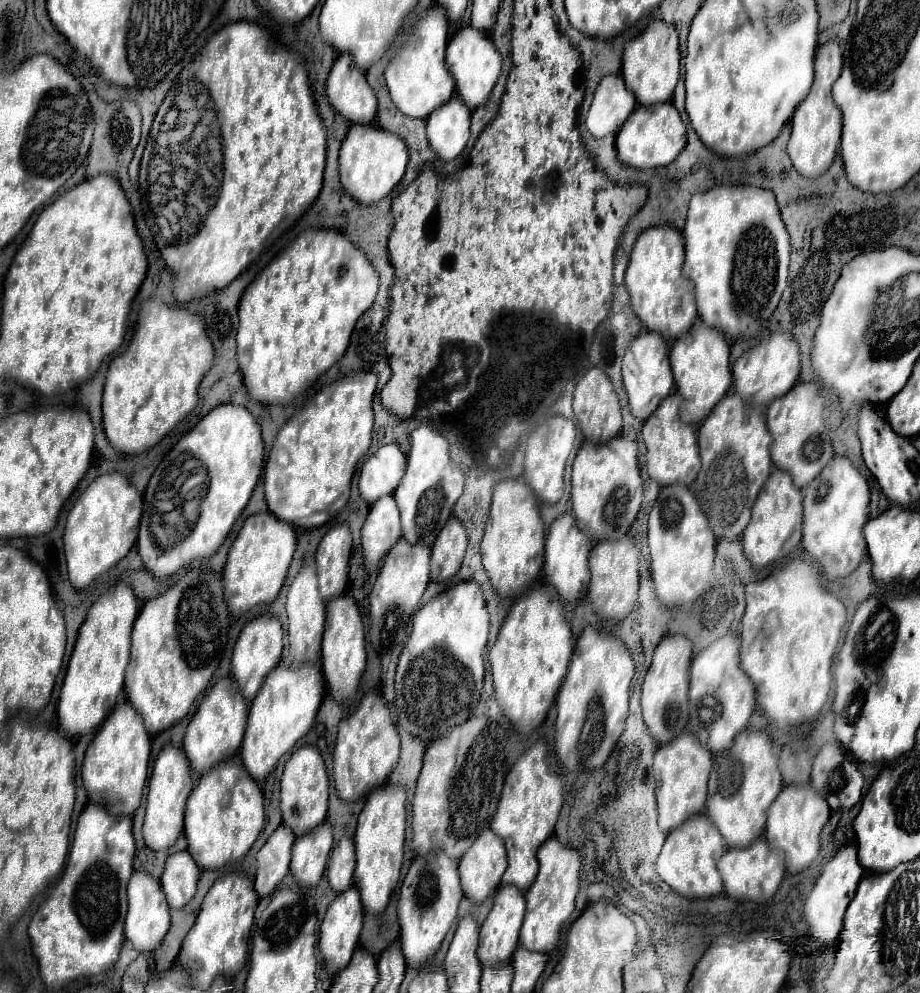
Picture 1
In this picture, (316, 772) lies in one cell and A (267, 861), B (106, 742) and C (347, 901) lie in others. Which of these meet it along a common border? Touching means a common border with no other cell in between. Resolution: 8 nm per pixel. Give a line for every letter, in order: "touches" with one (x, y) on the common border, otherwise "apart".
A: touches (289, 828)
B: apart
C: apart

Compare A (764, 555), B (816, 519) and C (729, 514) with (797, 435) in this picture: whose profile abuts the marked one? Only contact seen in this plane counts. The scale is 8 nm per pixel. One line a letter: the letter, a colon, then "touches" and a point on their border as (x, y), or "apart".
A: touches (790, 476)
B: touches (818, 474)
C: touches (771, 436)

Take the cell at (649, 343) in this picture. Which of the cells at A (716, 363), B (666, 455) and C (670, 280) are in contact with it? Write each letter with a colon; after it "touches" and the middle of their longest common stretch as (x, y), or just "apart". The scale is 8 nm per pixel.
A: touches (671, 368)
B: touches (659, 405)
C: touches (656, 333)

